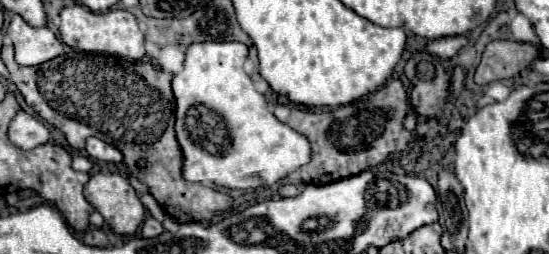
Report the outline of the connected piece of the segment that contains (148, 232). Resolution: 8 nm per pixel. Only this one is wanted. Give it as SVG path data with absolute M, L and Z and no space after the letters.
M147 218L145 222L143 222L143 226L141 226L141 234L143 234L143 238L155 238L155 236L159 236L163 232L163 226L161 226L161 222L157 222L155 218Z

